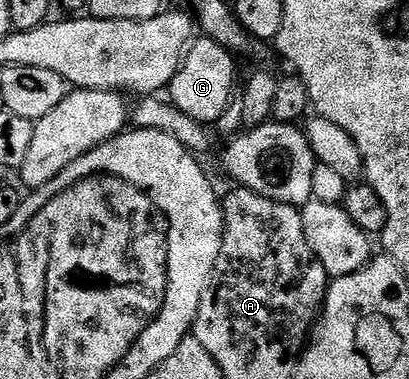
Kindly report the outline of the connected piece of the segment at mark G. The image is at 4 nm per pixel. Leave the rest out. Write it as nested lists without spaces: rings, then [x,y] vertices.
[[[197,37],[184,51],[184,60],[170,87],[170,101],[195,122],[214,124],[232,103],[236,86],[236,62],[232,51],[214,40]]]

